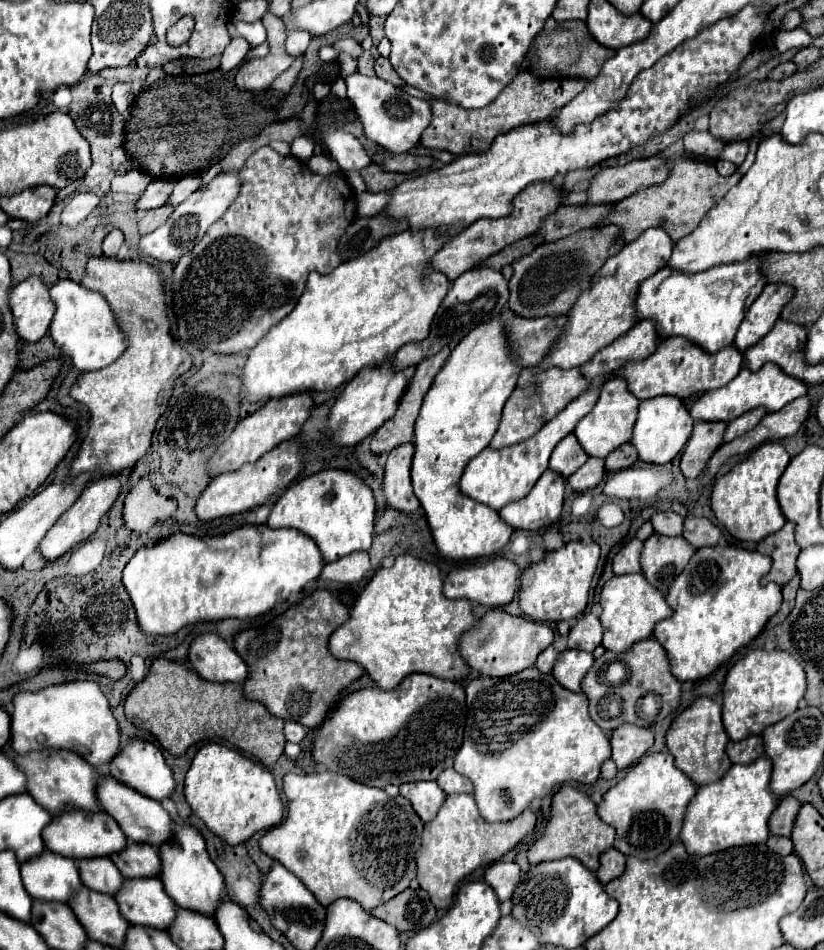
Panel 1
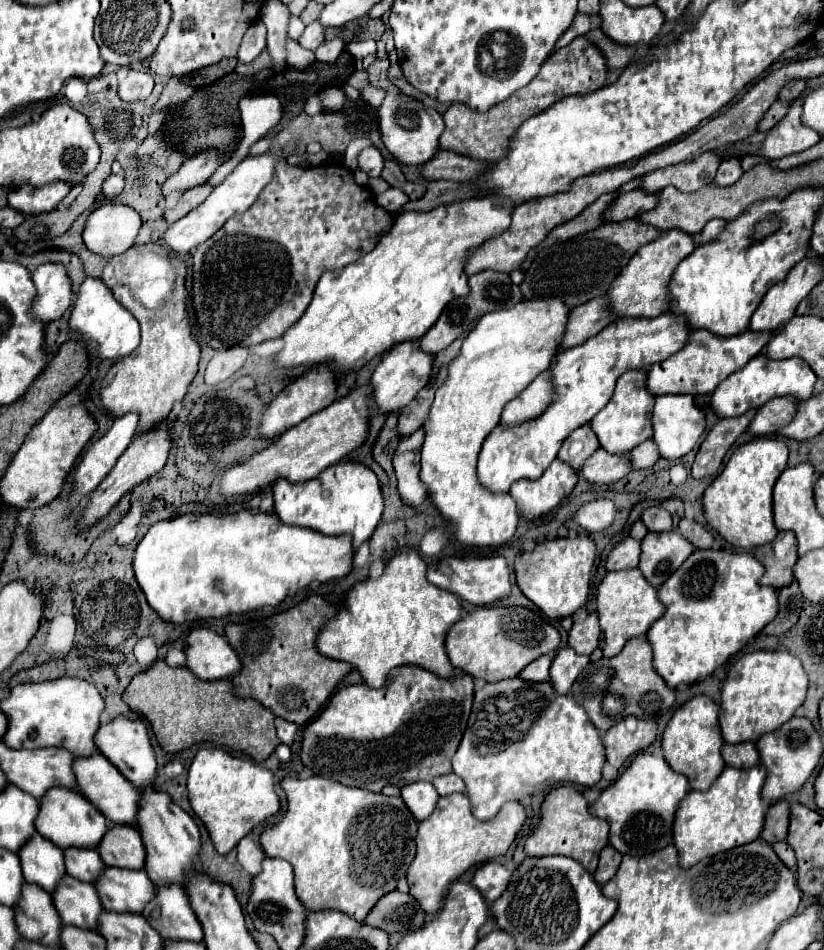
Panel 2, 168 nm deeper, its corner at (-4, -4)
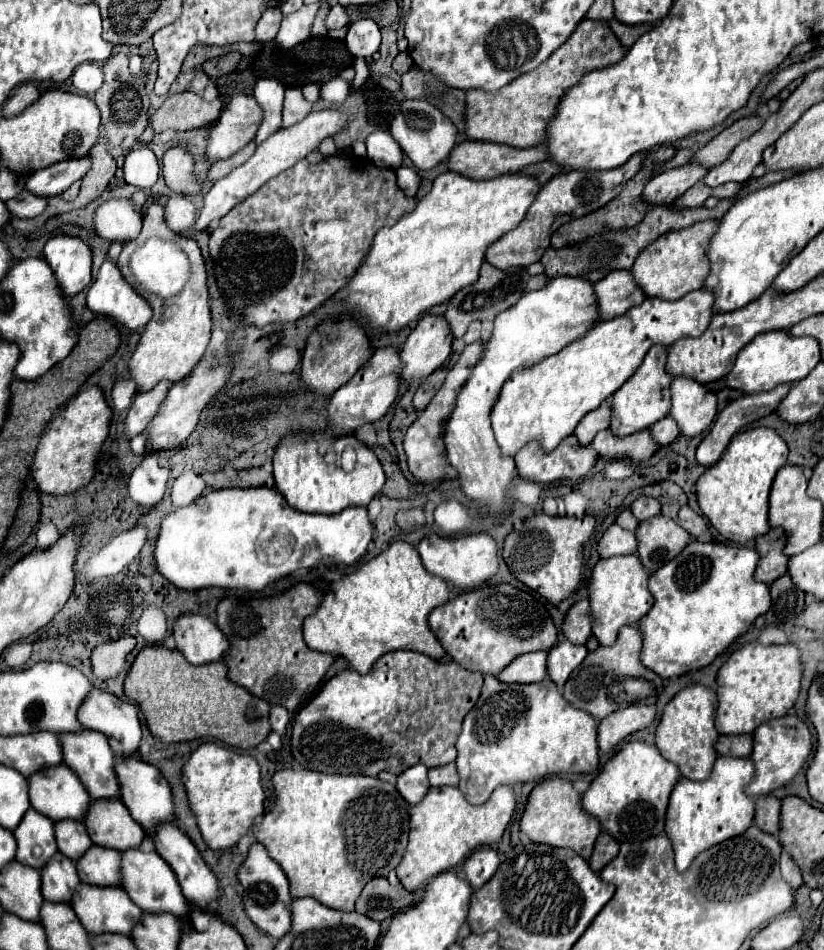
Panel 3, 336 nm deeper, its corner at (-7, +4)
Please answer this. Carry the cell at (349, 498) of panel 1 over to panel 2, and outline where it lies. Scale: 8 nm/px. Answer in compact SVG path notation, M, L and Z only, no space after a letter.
M342 461L304 483L274 483L274 513L284 525L314 529L322 535L350 535L354 551L372 539L382 517L382 493L376 475L354 461Z

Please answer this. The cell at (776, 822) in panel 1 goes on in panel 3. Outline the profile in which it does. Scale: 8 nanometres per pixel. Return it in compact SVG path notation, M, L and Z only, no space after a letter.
M773 795L759 797L755 803L755 825L771 835L777 835L779 831L779 813L781 813L781 801Z

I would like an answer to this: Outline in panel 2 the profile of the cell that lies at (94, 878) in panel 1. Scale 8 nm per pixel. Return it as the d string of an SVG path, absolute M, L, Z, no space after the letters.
M64 851L64 859L68 875L86 883L96 883L104 871L104 861L98 851Z

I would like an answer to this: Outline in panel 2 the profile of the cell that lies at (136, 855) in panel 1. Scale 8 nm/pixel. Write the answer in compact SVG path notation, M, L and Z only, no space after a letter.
M112 825L112 831L108 837L104 837L104 843L100 843L98 853L108 867L144 869L146 865L146 849L142 837L138 831L132 831L132 827Z

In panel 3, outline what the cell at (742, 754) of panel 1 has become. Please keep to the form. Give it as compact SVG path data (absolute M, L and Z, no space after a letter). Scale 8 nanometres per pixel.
M719 735L715 743L717 755L731 755L731 757L749 757L753 751L753 737L751 735Z

